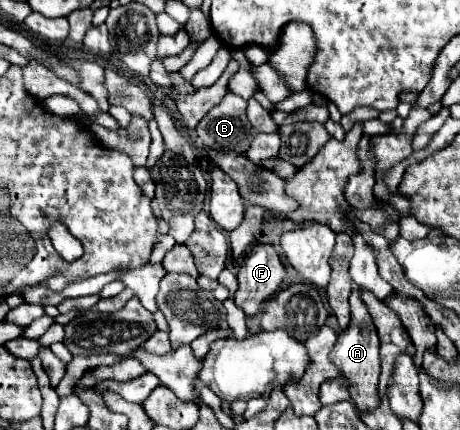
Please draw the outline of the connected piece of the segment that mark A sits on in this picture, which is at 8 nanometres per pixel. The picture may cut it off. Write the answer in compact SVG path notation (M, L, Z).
M352 291L350 295L350 309L352 309L352 319L348 329L344 329L338 335L338 341L330 353L332 363L340 369L342 377L348 381L348 393L356 405L356 411L374 411L380 405L378 397L378 377L380 377L380 355L378 355L378 335L376 327L370 319L370 313L366 305L360 299L358 291Z

